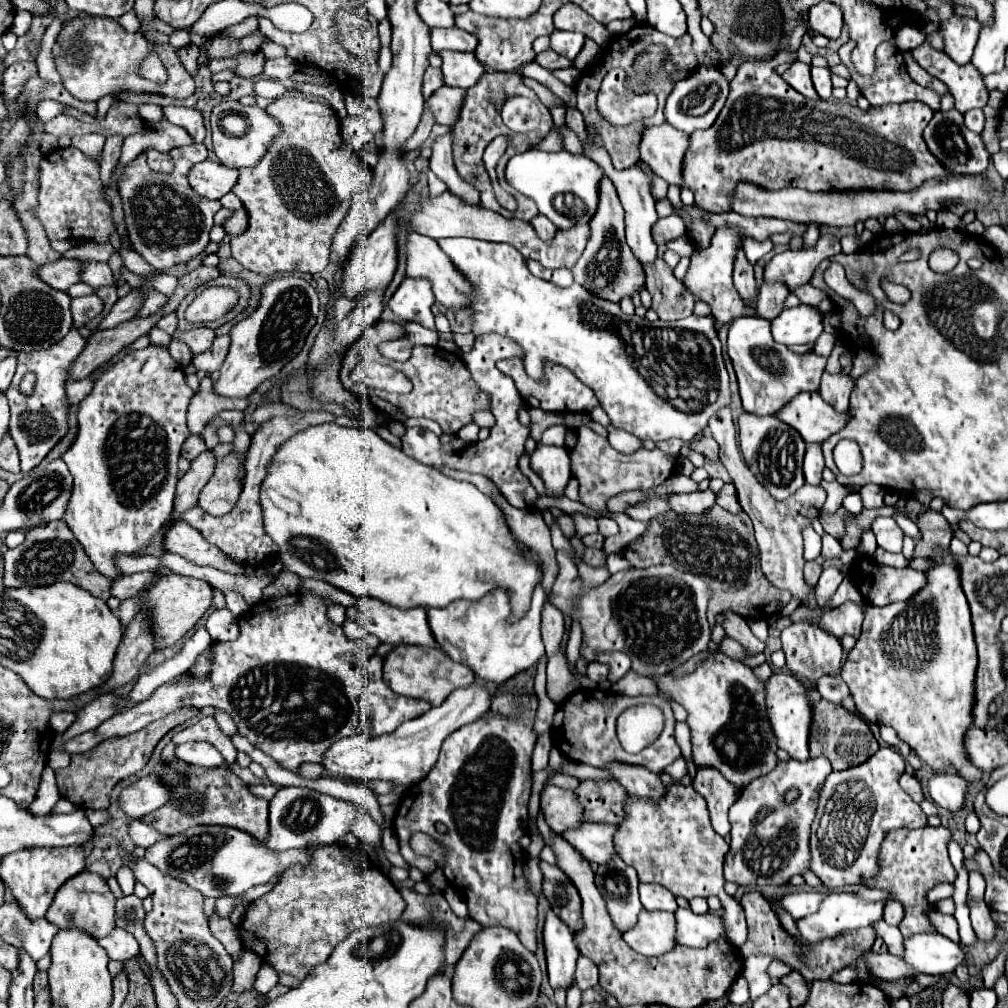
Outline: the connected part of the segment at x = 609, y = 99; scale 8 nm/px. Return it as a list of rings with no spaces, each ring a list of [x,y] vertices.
[[[611,69],[599,89],[597,109],[605,121],[615,127],[627,127],[633,121],[651,117],[657,111],[657,97],[653,93],[639,95],[625,87],[625,71]]]

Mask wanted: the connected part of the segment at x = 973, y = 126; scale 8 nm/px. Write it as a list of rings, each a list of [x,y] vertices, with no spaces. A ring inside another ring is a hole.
[[[967,111],[965,113],[965,127],[971,129],[973,133],[981,133],[983,131],[983,123],[985,123],[985,117],[983,117],[983,111]]]

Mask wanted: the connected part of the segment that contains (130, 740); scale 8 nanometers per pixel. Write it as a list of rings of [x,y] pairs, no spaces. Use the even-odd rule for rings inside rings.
[[[181,707],[181,709],[173,711],[171,715],[149,723],[147,727],[143,727],[137,733],[131,733],[131,735],[125,735],[125,737],[105,739],[103,743],[99,743],[95,749],[91,749],[87,753],[71,755],[71,765],[67,769],[57,771],[57,785],[59,785],[61,795],[65,799],[69,799],[71,803],[83,807],[83,809],[107,809],[113,787],[119,781],[139,773],[147,765],[153,749],[165,737],[165,733],[169,733],[173,727],[177,727],[181,723],[193,719],[195,715],[199,715],[199,709]]]

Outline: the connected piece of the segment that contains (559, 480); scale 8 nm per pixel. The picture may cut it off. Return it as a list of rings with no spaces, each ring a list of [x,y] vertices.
[[[537,443],[531,453],[531,469],[545,481],[547,495],[561,497],[567,481],[571,479],[569,451],[565,447]]]

